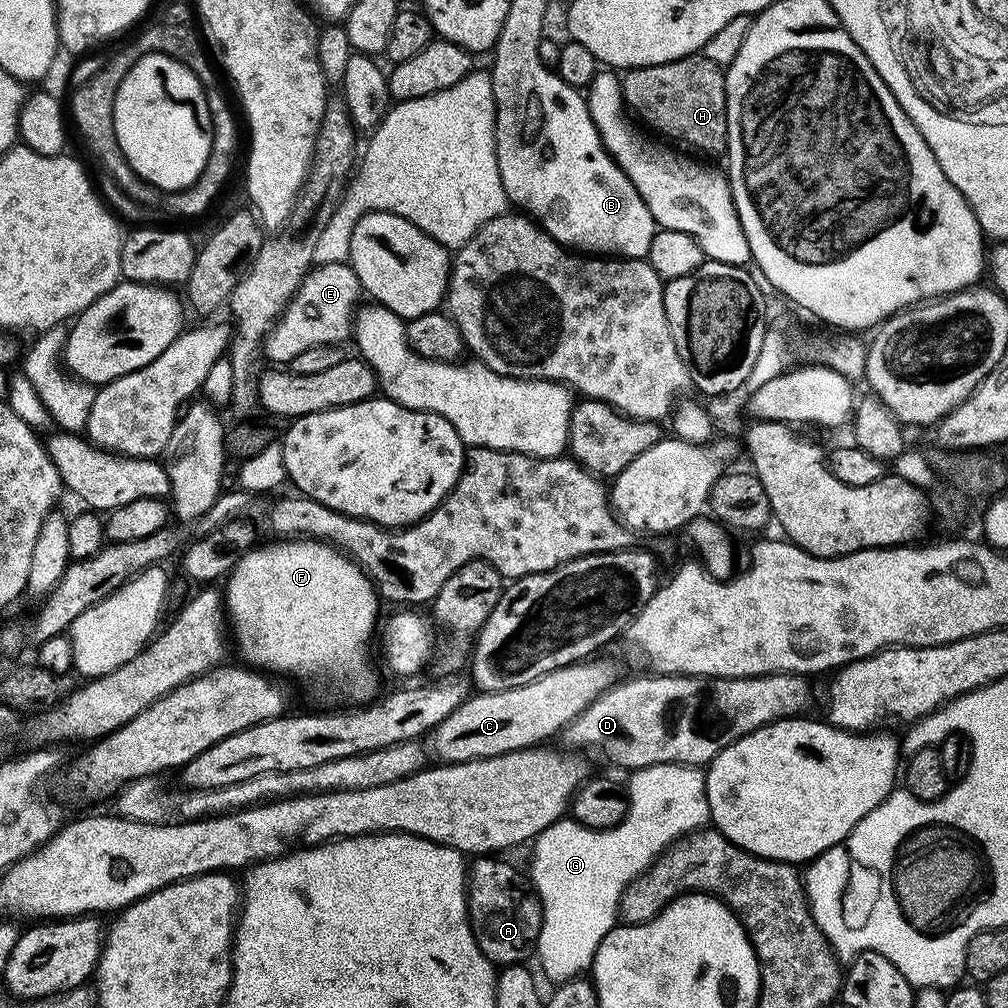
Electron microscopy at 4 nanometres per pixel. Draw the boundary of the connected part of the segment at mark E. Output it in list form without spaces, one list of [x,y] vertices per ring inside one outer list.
[[[330,262],[315,265],[304,276],[292,300],[265,336],[264,356],[272,359],[273,365],[288,366],[294,358],[298,358],[298,354],[302,354],[302,350],[323,344],[343,345],[343,340],[353,335],[354,317],[361,303],[360,296],[362,297],[362,289],[358,274],[354,274],[351,264]]]

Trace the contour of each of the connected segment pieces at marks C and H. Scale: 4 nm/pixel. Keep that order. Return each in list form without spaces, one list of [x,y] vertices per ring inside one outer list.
[[[589,658],[540,676],[534,682],[514,686],[501,692],[476,692],[469,695],[436,728],[433,728],[427,749],[446,764],[467,760],[494,758],[498,754],[517,752],[523,748],[543,745],[552,735],[563,731],[590,702],[617,683],[616,668],[608,660]]]
[[[695,54],[660,65],[627,69],[620,85],[625,105],[635,113],[641,125],[649,124],[658,135],[665,136],[660,137],[665,141],[677,140],[696,152],[723,157],[728,151],[725,75],[725,69],[710,62],[710,58]]]

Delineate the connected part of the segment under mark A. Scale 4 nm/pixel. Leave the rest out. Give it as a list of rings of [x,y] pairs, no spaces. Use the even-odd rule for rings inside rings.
[[[480,854],[473,859],[476,860],[473,864],[471,861],[467,865],[468,921],[483,956],[493,966],[507,966],[527,961],[527,956],[533,955],[536,939],[540,933],[542,910],[540,909],[540,898],[536,894],[535,887],[530,883],[529,877],[525,873],[523,876],[514,865],[496,859],[500,858],[492,854]]]

